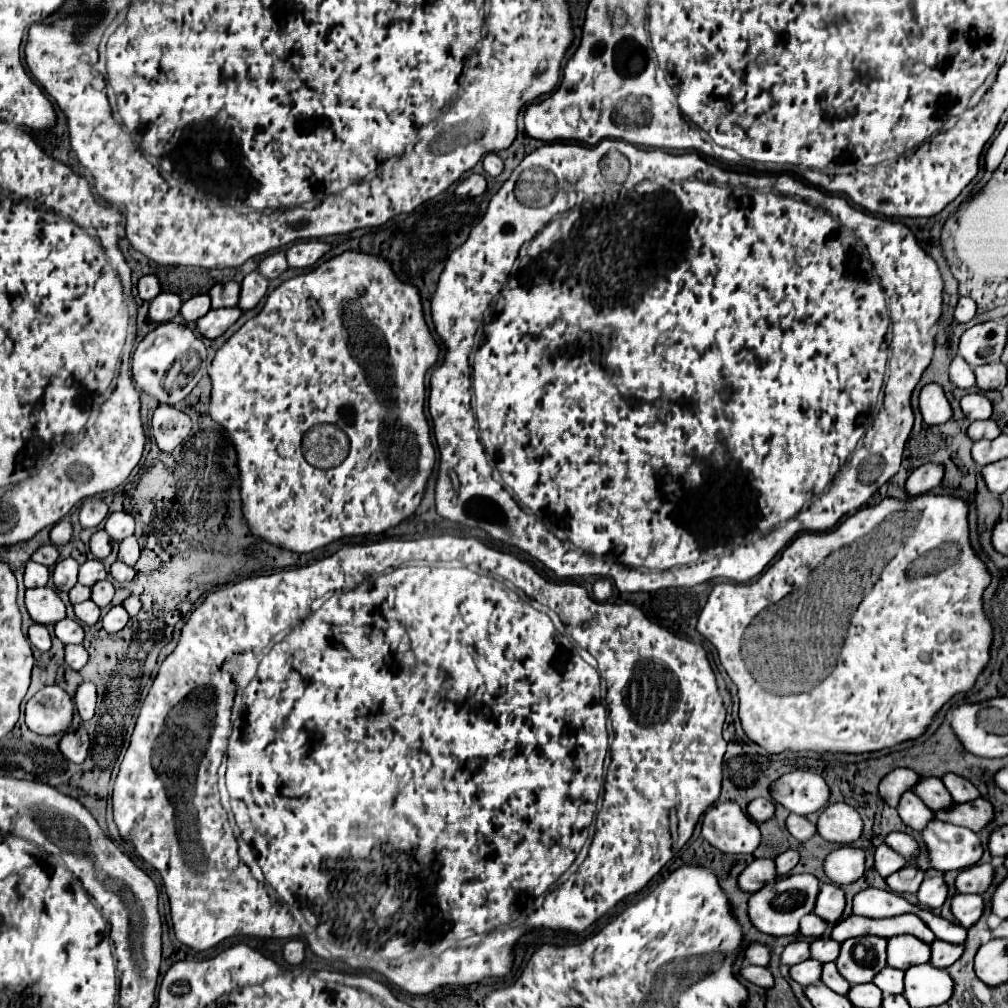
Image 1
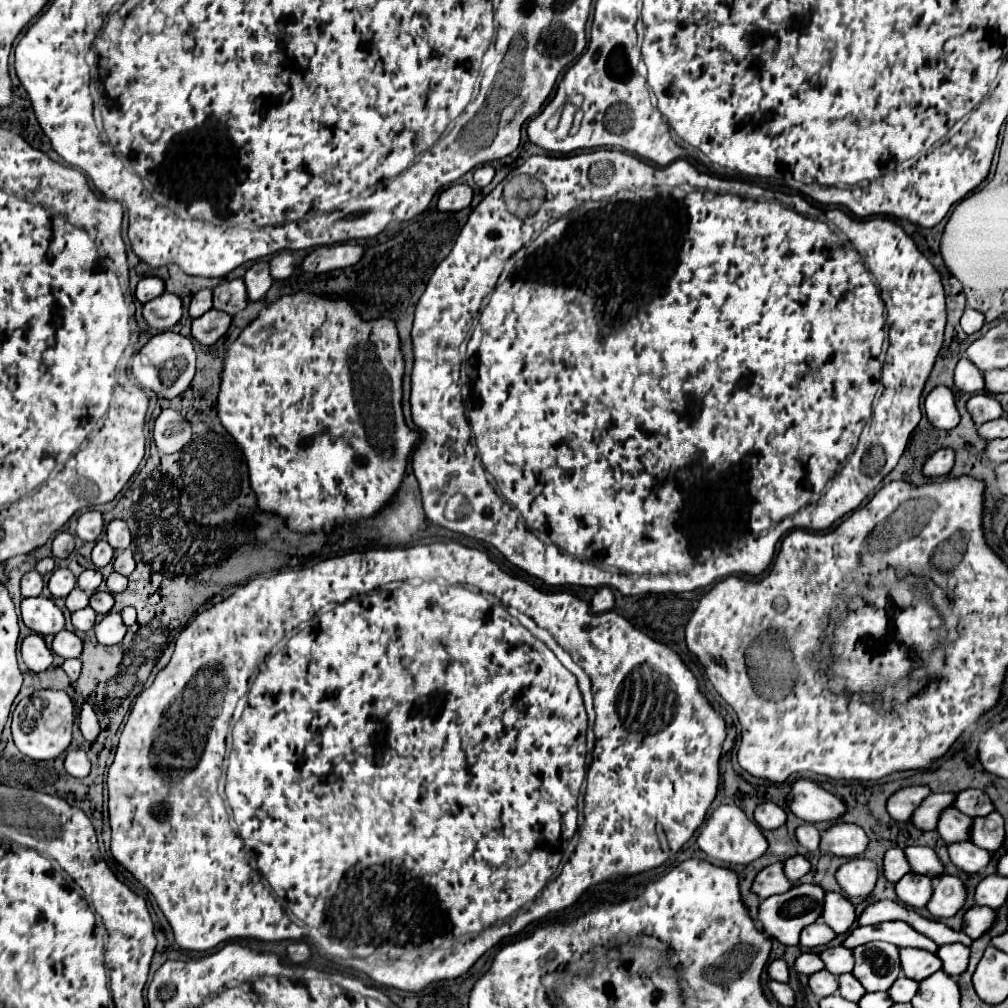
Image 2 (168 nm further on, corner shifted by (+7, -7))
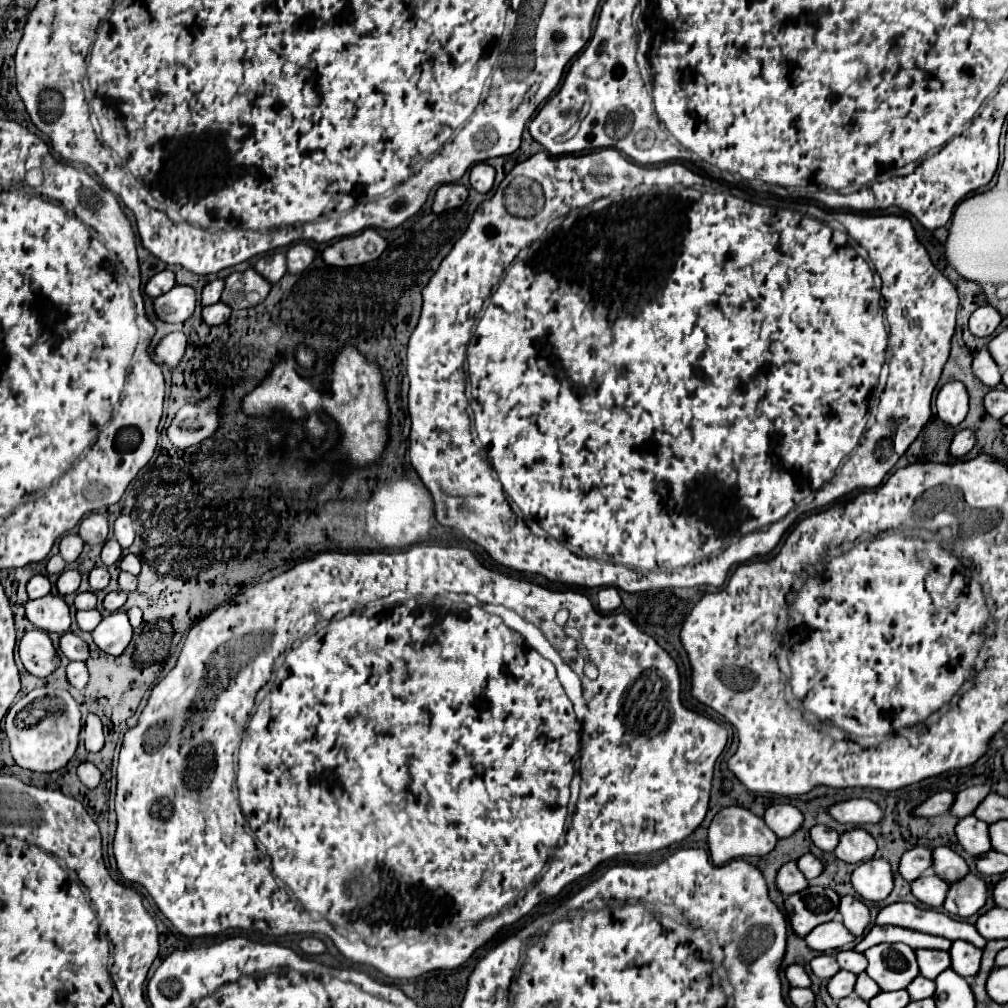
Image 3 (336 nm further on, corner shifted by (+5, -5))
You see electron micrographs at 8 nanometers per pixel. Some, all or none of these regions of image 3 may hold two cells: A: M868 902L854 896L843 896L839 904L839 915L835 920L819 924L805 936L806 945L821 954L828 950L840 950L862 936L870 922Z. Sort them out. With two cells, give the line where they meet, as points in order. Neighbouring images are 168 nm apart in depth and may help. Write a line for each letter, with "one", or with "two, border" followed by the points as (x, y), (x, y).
A: two, border (839, 917), (841, 923), (856, 936)

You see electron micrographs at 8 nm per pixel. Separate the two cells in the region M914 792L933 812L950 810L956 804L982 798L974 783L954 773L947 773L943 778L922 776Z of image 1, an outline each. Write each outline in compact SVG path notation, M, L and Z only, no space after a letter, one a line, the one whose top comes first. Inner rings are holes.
M947 773L942 778L942 781L947 791L951 794L952 799L955 800L955 804L968 803L982 798L977 786L965 779L965 777L960 777L960 775L954 773Z
M922 776L922 782L915 786L914 792L930 811L950 810L951 807L956 806L942 778Z

